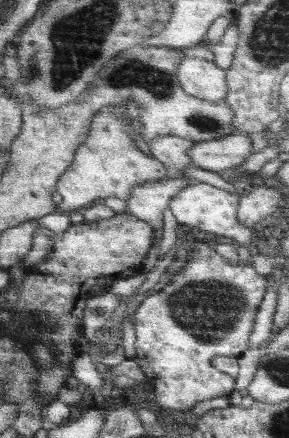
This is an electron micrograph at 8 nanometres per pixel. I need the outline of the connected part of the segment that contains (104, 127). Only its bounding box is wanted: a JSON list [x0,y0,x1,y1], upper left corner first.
[57,106,167,214]

